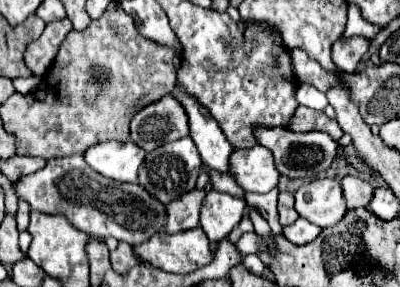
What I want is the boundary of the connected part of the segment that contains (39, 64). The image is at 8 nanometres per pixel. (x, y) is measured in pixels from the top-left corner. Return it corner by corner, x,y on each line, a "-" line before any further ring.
63,19
63,21
57,21
57,23
49,23
45,27
43,35
27,47
25,65
35,77
45,75
45,71
49,69
49,65
53,63
53,59
57,55
57,47
61,45
61,41
65,39
65,35
69,31
71,31
69,19

